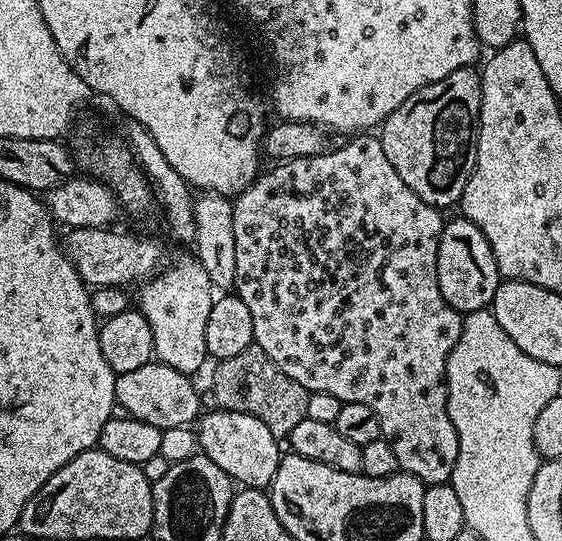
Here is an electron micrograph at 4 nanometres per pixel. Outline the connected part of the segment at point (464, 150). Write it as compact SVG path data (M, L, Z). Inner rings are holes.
M472 66L455 69L455 73L447 73L443 81L435 81L407 97L395 113L391 113L380 124L379 138L383 145L383 153L387 153L387 161L403 177L403 181L423 201L432 207L446 209L460 204L461 194L473 172L477 156L477 122L481 112L481 76Z

